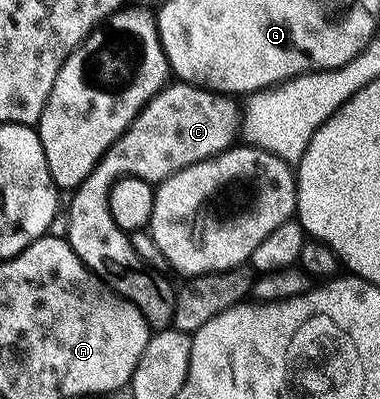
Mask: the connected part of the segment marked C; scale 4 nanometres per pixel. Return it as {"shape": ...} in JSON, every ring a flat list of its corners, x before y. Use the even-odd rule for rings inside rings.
{"shape":[[181,80,171,81,163,86,162,91,152,100,148,100,148,104,139,112,129,129,114,142,96,168,69,195,70,207,67,210,65,207,64,210,64,218,66,214,64,237,67,244,105,286,109,286,114,293,131,302,136,308,140,308,151,331,165,330,173,323,176,286,169,282,166,274,157,274,155,270,148,268,148,264,144,264,144,260,140,260,140,256,136,256,136,248,132,248,130,243,130,234,121,230,116,220,112,220,112,212,108,208,110,190,121,178,139,178,157,184,170,174,180,172,192,164,202,162,206,158,214,158,222,151,229,150,239,141,244,121,243,107,239,103,237,106,233,101,235,99,229,94,221,94]]}

